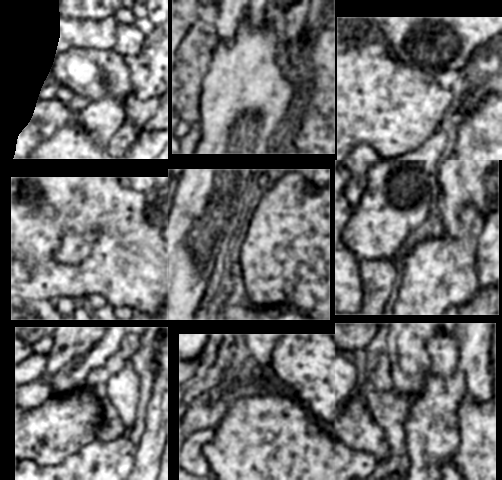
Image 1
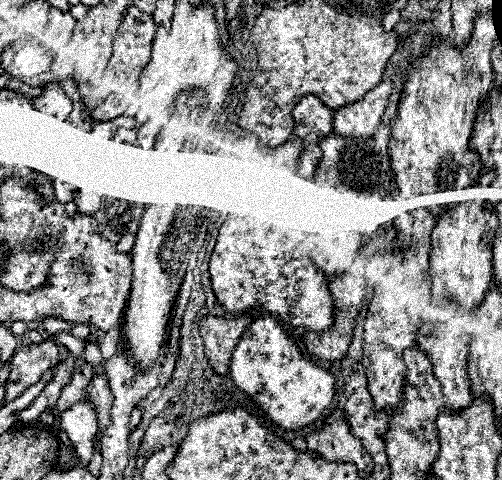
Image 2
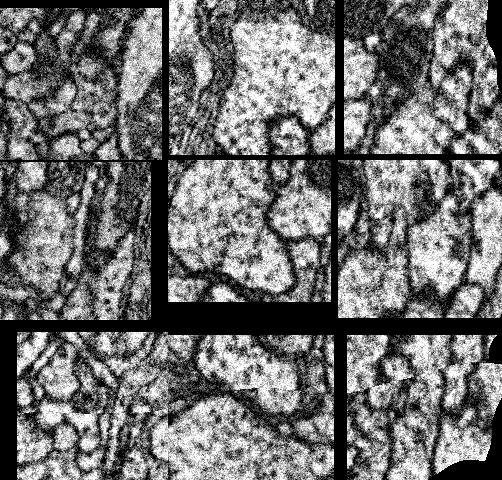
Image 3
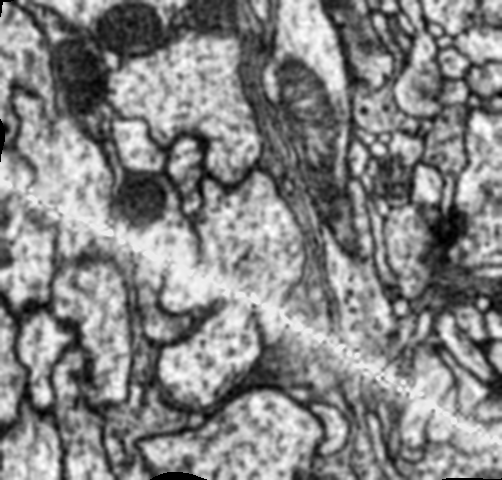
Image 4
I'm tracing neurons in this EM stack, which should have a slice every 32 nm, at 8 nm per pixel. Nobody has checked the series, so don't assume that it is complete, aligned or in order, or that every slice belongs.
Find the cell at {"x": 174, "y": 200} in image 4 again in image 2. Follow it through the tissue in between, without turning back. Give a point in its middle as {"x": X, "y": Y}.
{"x": 353, "y": 178}

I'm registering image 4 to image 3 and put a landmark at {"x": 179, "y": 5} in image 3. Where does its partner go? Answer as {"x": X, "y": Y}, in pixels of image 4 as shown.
{"x": 297, "y": 22}

